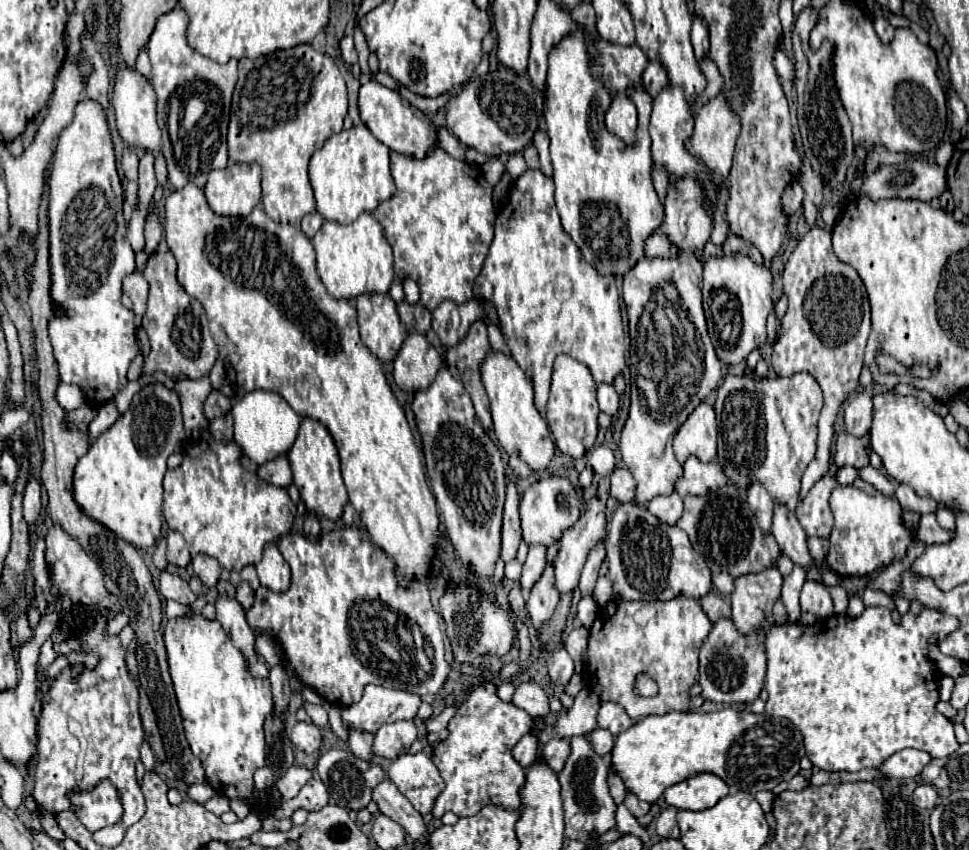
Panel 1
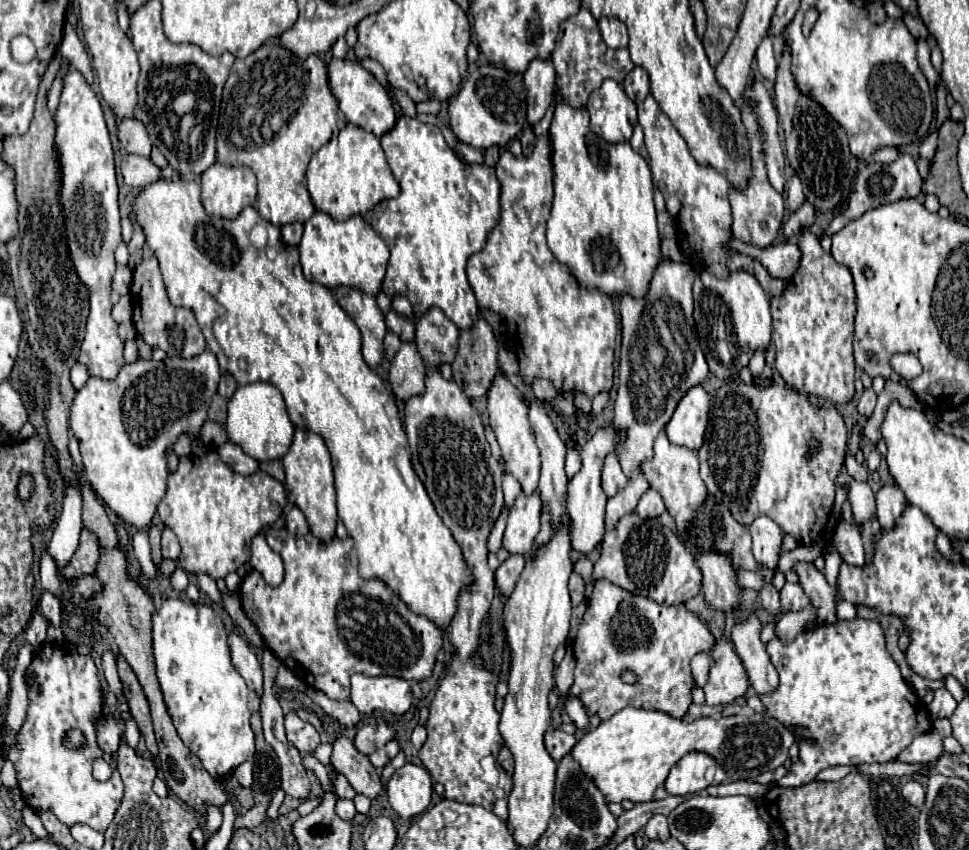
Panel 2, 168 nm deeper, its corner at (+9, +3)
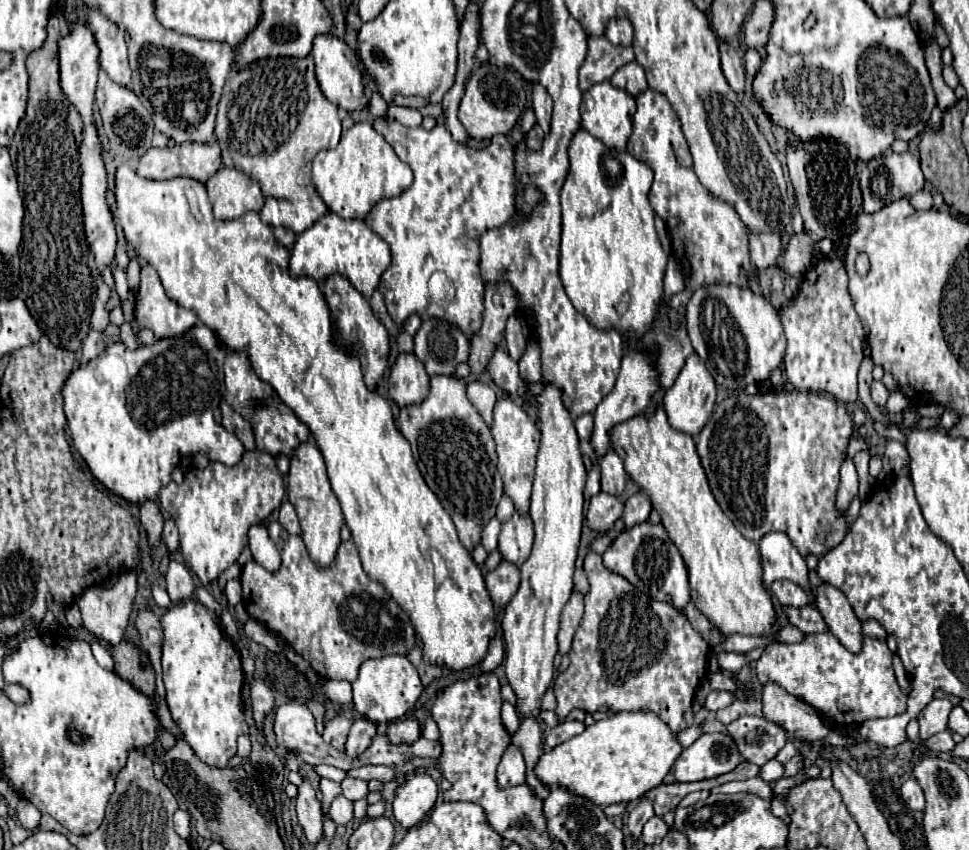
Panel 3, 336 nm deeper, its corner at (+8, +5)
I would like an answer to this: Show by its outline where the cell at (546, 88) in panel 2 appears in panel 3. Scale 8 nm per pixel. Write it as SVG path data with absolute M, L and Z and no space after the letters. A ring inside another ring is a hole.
M534 82L534 86L532 86L532 108L536 112L538 124L548 130L550 114L552 114L552 98L546 92L546 88L542 84L538 84L538 82Z

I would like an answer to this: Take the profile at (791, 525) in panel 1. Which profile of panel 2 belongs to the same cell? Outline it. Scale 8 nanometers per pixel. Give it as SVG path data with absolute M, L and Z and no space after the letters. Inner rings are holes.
M801 562L795 566L795 572L799 574L799 584L803 586L807 598L811 600L815 612L817 612L817 622L819 624L837 624L837 588L827 582L827 578L815 570L813 564Z

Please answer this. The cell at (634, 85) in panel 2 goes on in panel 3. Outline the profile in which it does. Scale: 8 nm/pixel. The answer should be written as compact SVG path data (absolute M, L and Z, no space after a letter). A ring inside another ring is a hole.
M634 60L628 66L622 66L612 78L610 82L616 82L616 86L620 86L622 90L628 90L628 94L638 96L640 92L644 92L648 88L646 84L646 74L644 68Z

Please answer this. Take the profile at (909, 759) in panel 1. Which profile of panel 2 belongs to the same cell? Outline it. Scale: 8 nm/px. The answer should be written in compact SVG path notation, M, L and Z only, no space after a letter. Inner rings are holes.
M931 728L931 732L925 732L923 736L917 736L901 754L899 760L901 762L909 762L909 764L925 764L925 762L933 762L943 754L943 740L937 734L935 728Z

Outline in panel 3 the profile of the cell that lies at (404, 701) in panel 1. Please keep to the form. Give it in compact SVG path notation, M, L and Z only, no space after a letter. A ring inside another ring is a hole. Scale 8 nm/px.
M392 656L380 660L368 660L360 666L360 674L352 684L354 690L354 708L372 722L394 722L402 718L418 700L424 686L418 678L416 668L408 658Z

